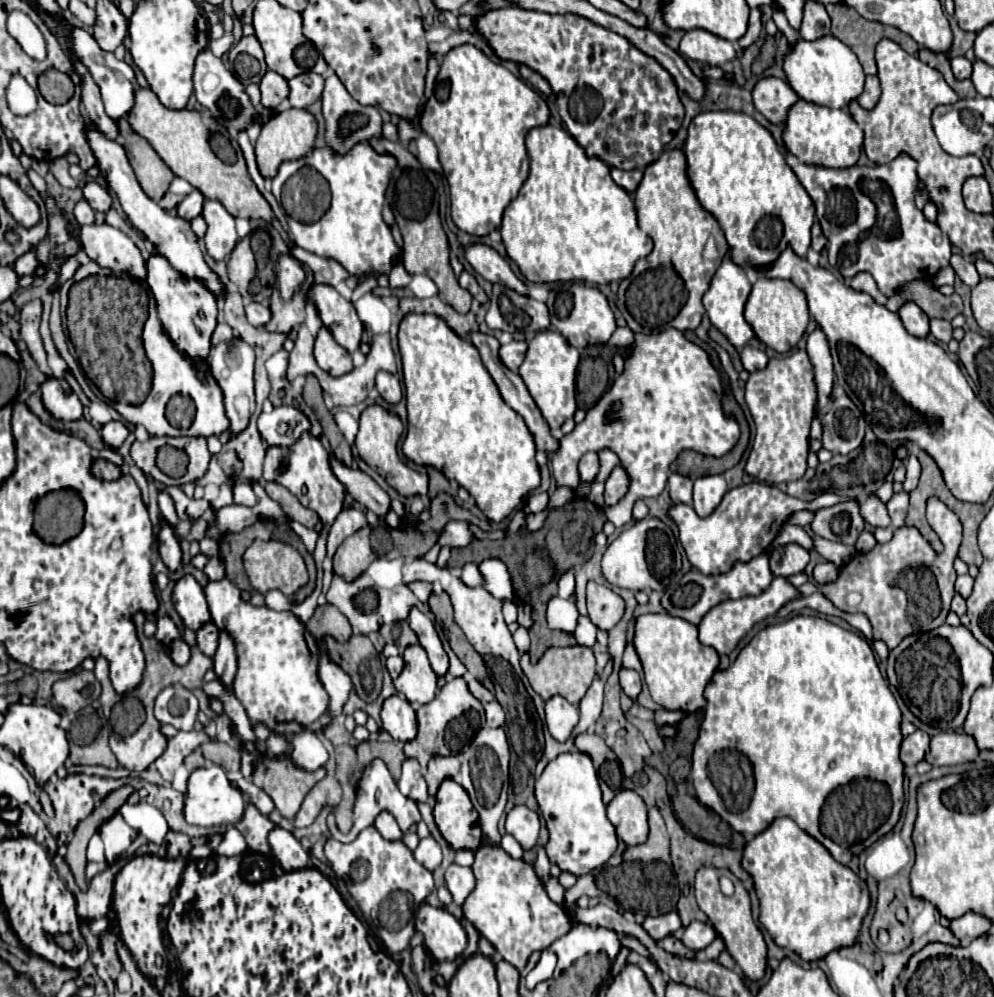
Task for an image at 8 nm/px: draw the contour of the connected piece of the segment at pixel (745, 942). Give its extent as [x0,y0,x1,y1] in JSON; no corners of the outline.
[696,867,768,981]

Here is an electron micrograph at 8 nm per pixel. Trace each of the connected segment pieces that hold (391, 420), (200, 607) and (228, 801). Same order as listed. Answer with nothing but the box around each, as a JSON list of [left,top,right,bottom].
[[356,405,428,497],[172,575,212,631],[184,765,246,827]]

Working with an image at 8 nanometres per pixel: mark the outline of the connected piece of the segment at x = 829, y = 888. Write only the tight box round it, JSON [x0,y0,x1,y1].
[742,817,870,961]

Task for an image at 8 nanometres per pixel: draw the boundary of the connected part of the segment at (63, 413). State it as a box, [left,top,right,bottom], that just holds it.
[42,377,82,421]

